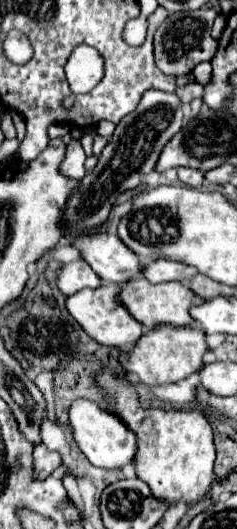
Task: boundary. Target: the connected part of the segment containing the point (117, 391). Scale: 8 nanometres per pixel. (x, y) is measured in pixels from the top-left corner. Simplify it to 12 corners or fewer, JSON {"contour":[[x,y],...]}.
{"contour":[[99,372],[137,436],[135,474],[159,502],[193,506],[215,482],[201,412],[141,408],[121,372]]}

